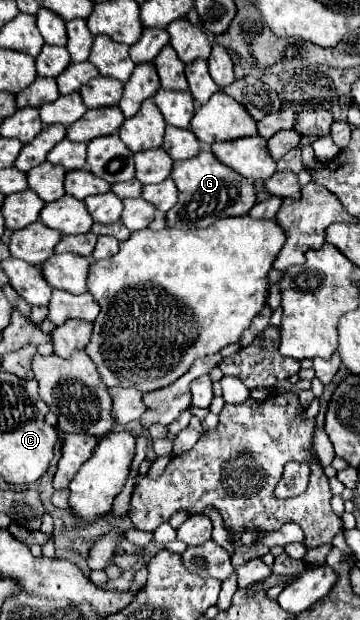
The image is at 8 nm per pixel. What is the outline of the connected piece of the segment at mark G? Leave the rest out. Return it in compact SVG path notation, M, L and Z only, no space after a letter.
M203 148L199 156L191 160L181 160L173 164L171 178L179 188L177 204L167 212L167 226L169 228L207 228L219 218L227 216L243 216L247 214L253 204L257 202L255 186L245 180L239 172L227 168L219 160L215 160L209 148Z

